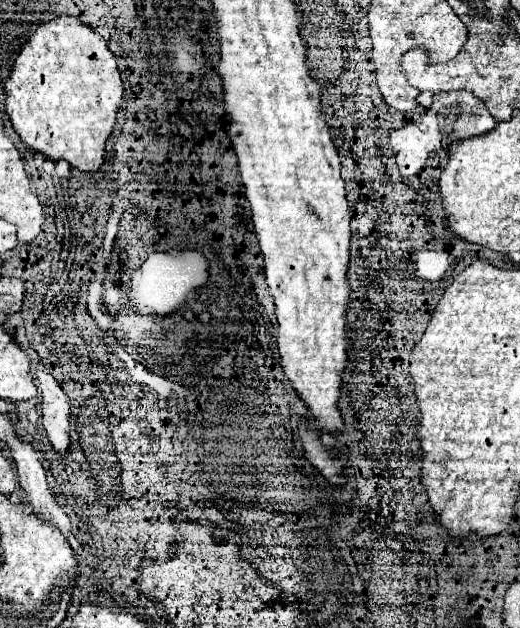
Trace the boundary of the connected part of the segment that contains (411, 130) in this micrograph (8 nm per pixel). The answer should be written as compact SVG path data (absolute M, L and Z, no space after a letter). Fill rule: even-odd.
M465 91L435 93L431 107L425 111L421 121L417 123L409 121L405 127L389 131L389 143L393 147L393 155L397 159L397 167L401 175L411 177L423 167L425 159L433 151L441 147L449 147L457 139L469 139L469 137L489 133L495 129L495 125L497 121L489 117L489 111L485 109L485 105L481 105L481 101L477 101L477 97L473 97L471 93L465 93Z

